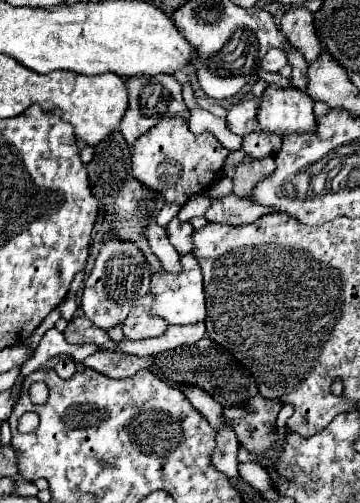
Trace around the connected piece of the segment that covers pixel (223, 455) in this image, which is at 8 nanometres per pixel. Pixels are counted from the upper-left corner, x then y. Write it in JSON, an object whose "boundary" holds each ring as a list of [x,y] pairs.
{"boundary":[[[223,427],[217,431],[217,449],[213,453],[213,465],[221,469],[231,479],[241,479],[239,475],[239,441],[231,427]]]}

